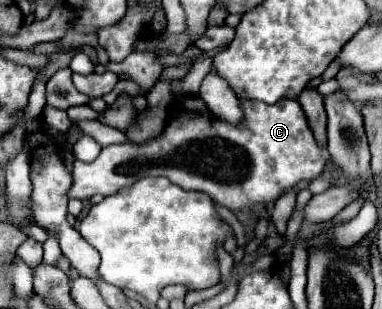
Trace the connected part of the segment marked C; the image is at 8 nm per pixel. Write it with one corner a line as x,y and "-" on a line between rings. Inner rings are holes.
181,97
175,101
171,109
171,117
167,121
165,131
161,137
135,145
135,143
123,143
123,145
109,145
101,151
101,155
93,163
75,161
73,163
73,185
67,193
69,199
87,199
95,193
111,195
141,177
167,177
171,183
177,183
183,189
189,191
203,191
213,201
235,209
251,209
253,205
267,205
269,201
275,201
283,189
293,187
297,181
311,181
317,175
323,173
329,153
325,147
319,147
313,139
313,133
307,125
305,113
301,105
295,99
281,99
275,105
267,105
261,101
241,101
241,107
245,111
247,123
243,127
233,127
229,123
219,121
207,111
207,105
201,97

